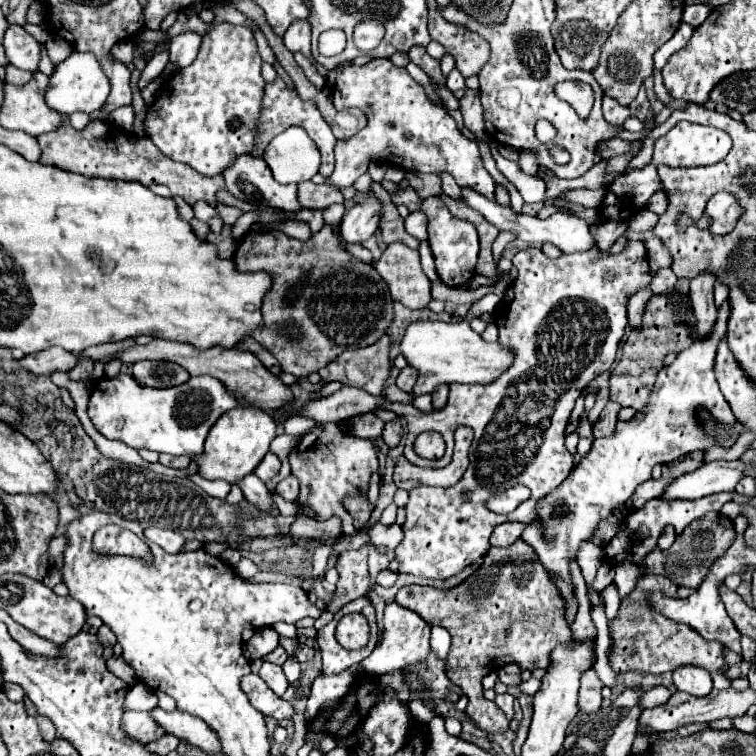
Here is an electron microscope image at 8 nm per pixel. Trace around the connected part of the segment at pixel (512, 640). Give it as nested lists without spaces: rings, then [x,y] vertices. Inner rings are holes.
[[[518,539],[510,547],[492,547],[480,569],[462,585],[450,591],[420,585],[402,587],[396,595],[396,603],[418,611],[426,623],[448,629],[452,645],[446,657],[446,675],[468,695],[466,715],[486,733],[504,733],[508,719],[496,703],[482,697],[482,677],[490,671],[498,671],[506,663],[518,663],[522,669],[530,671],[548,669],[550,649],[554,645],[570,645],[572,639],[564,619],[562,597],[540,565],[538,555],[524,539]],[[520,565],[532,565],[528,567],[528,575],[524,575],[526,569]]]

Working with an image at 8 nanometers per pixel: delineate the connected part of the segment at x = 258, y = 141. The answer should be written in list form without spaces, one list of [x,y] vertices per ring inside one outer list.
[[[276,77],[272,83],[266,83],[266,87],[264,87],[262,109],[260,109],[260,123],[258,123],[258,131],[256,131],[256,139],[254,139],[254,149],[250,151],[250,155],[262,157],[266,145],[278,133],[282,133],[284,129],[288,129],[292,125],[302,127],[312,137],[312,141],[318,145],[320,155],[322,155],[322,163],[320,163],[320,171],[318,173],[324,175],[324,177],[328,177],[334,171],[334,145],[336,145],[336,137],[332,135],[332,129],[324,121],[324,117],[318,111],[316,103],[314,101],[302,101],[300,95],[298,95],[298,91],[296,89],[288,89],[288,85],[280,77]]]

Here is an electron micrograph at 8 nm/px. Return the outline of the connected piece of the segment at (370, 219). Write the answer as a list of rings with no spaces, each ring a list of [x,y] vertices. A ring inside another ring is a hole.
[[[368,195],[362,203],[356,203],[342,217],[342,247],[346,243],[364,243],[380,229],[382,201],[376,195]]]

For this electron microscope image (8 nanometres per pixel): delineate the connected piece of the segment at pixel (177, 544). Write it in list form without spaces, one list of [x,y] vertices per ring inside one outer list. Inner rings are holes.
[[[148,527],[144,531],[146,539],[150,539],[152,543],[160,545],[166,553],[178,553],[180,547],[184,545],[184,537],[180,533],[174,533],[174,531],[164,531],[164,529],[158,529],[158,527]]]

